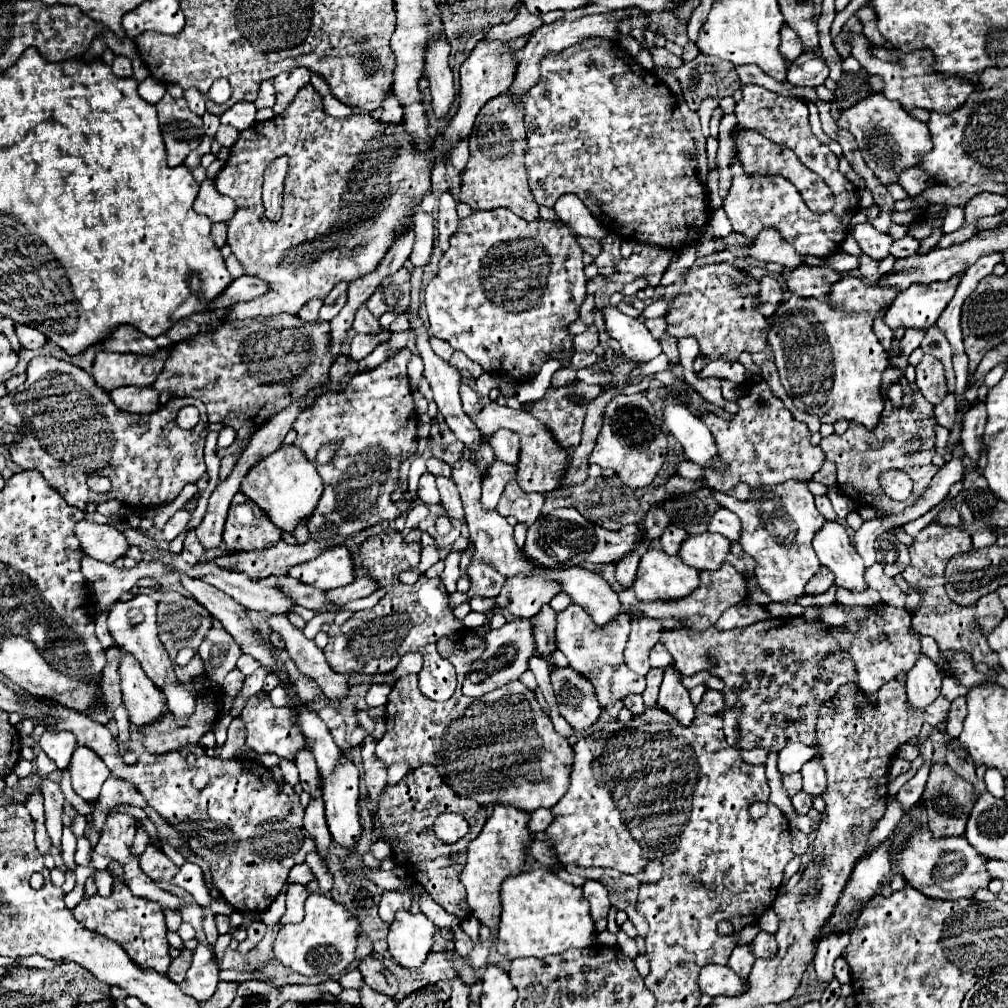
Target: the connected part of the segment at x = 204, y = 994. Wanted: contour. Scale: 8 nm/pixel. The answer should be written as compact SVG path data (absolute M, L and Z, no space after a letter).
M199 942L193 952L191 968L187 970L187 976L179 986L187 996L193 996L197 1002L203 1002L215 992L219 984L217 974L219 974L219 966L213 952Z

